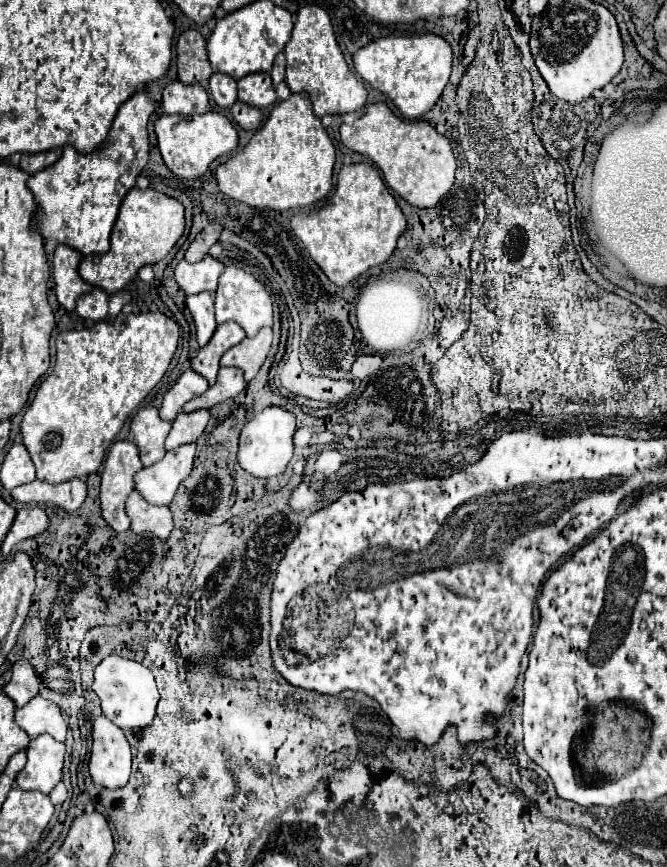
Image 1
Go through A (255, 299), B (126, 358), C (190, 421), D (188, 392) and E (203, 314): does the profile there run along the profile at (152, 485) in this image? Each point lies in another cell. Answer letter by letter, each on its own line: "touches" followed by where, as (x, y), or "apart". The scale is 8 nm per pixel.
A: apart
B: apart
C: touches (180, 445)
D: apart
E: apart

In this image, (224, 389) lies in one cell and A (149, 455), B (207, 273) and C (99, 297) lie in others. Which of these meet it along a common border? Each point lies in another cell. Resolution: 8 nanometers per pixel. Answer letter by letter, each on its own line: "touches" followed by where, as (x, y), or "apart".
A: apart
B: apart
C: apart

